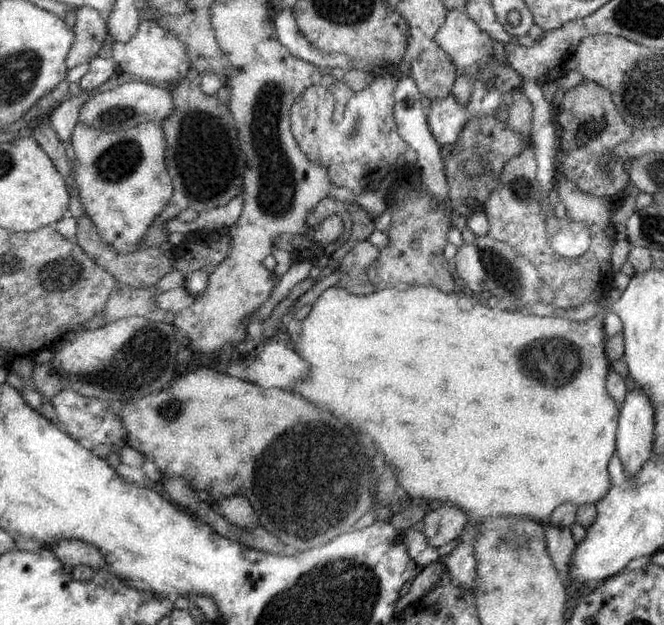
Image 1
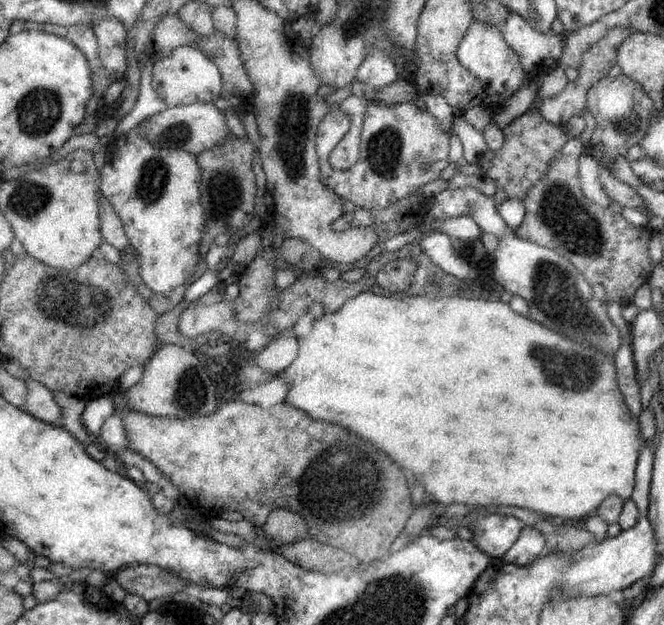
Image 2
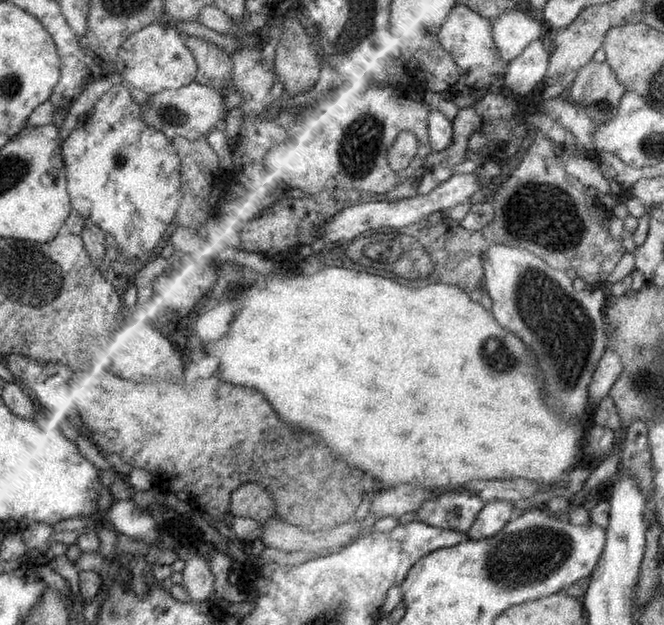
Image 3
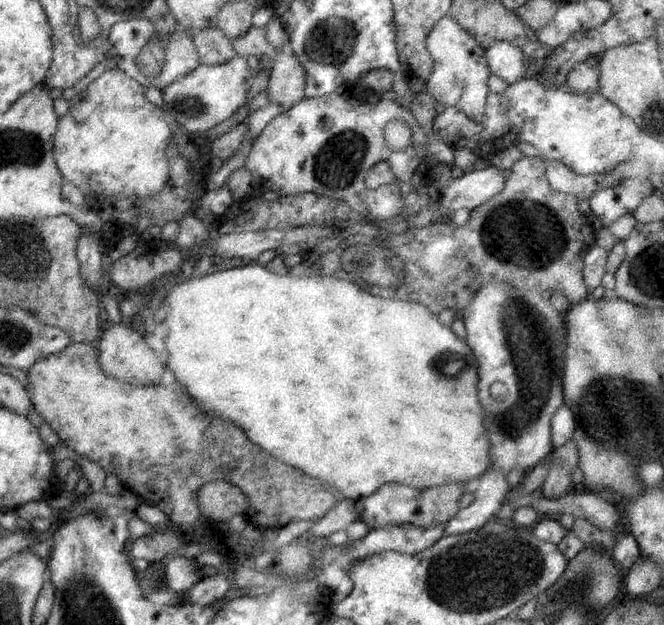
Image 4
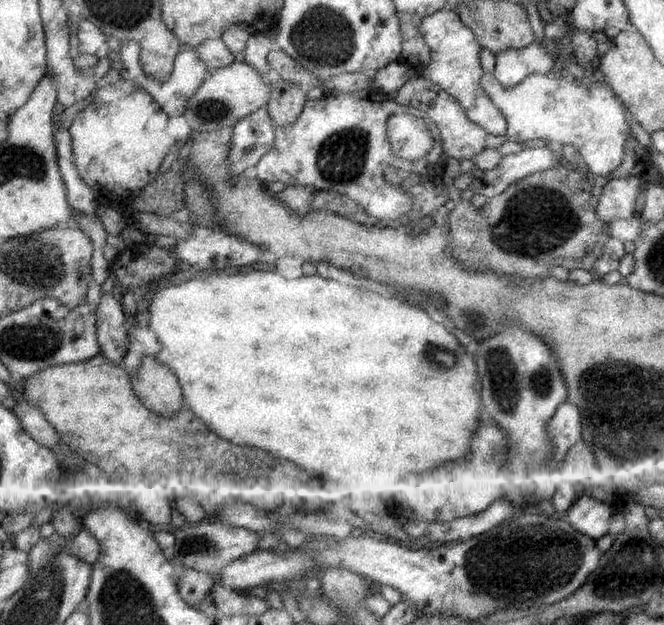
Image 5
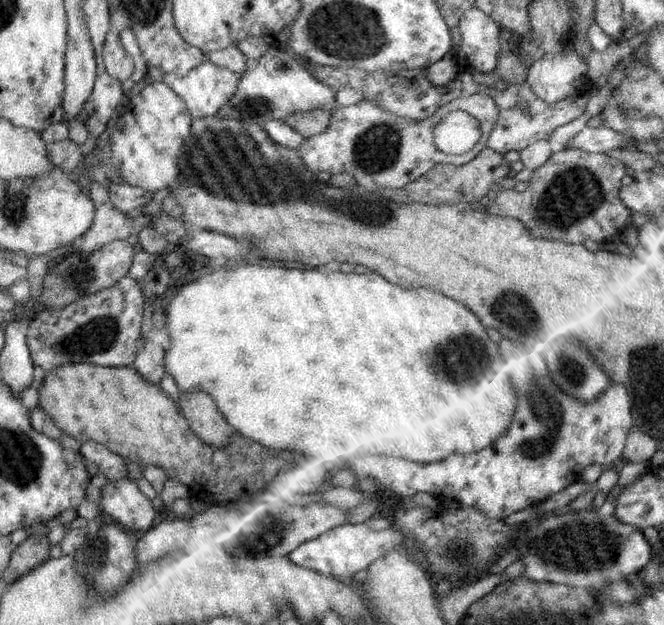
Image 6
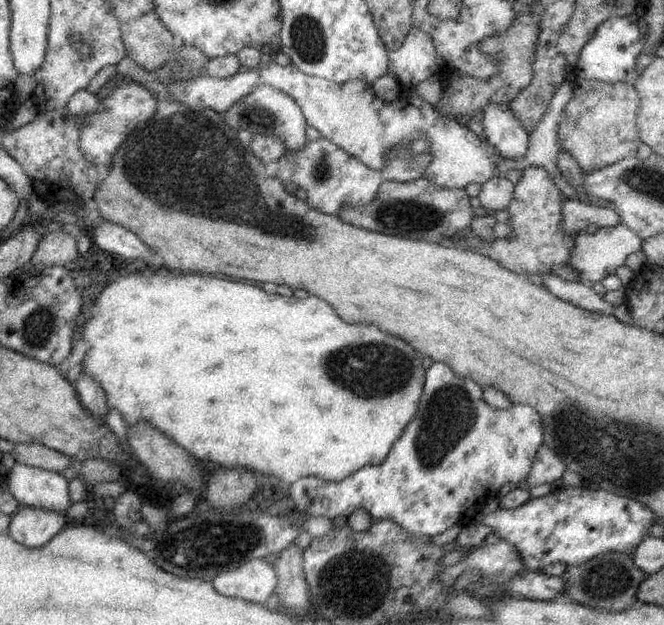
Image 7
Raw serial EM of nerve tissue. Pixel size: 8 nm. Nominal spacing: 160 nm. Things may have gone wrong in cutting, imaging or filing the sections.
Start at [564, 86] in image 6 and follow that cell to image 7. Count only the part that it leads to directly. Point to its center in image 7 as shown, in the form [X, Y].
[506, 133]

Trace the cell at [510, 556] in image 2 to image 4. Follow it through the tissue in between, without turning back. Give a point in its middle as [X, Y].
[519, 340]

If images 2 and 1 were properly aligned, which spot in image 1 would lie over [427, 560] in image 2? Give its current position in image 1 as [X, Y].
[369, 550]

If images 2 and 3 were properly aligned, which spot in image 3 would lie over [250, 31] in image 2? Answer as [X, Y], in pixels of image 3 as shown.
[222, 17]

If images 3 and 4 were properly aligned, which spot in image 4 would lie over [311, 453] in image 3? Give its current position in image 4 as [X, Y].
[278, 457]

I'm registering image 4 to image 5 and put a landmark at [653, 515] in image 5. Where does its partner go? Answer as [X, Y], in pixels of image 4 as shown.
[615, 530]

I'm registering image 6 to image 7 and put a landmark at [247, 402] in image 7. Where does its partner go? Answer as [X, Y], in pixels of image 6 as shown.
[305, 399]

